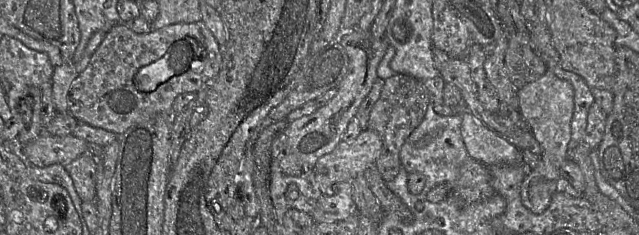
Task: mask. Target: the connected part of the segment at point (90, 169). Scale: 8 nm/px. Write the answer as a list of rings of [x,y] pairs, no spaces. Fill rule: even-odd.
[[[83,154],[65,164],[64,167],[70,175],[81,201],[95,203],[98,173],[97,160],[88,154]]]

